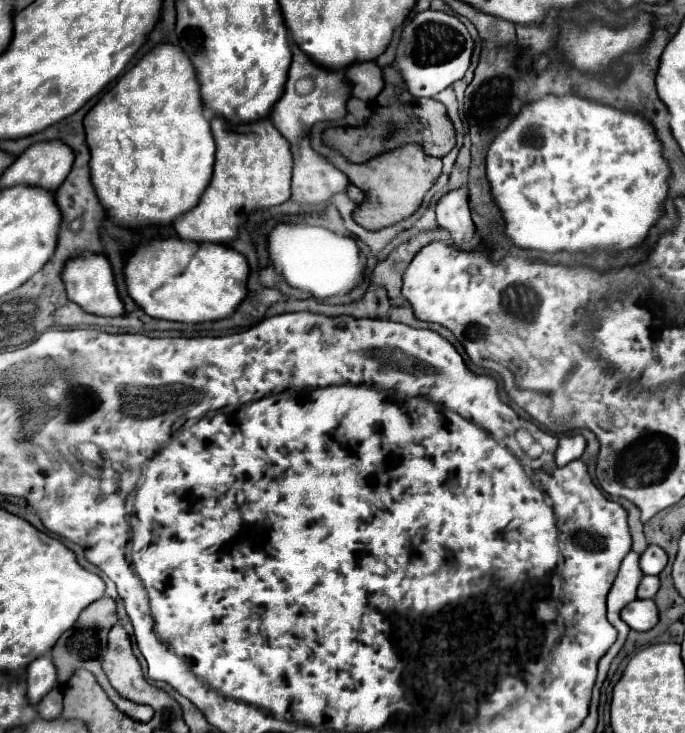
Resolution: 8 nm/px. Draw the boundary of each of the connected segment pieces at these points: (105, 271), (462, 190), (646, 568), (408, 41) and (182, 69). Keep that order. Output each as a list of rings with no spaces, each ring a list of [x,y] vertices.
[[[102,253],[76,255],[76,259],[68,259],[68,263],[64,263],[62,279],[64,279],[64,289],[68,293],[68,299],[78,303],[84,311],[94,313],[94,315],[106,315],[106,317],[124,315],[124,305],[120,301],[116,285],[114,285],[112,267]]]
[[[458,187],[450,193],[444,193],[436,203],[436,217],[438,227],[450,231],[452,243],[456,243],[458,247],[472,243],[476,227],[468,211],[468,187]]]
[[[650,545],[642,555],[640,555],[640,569],[644,575],[660,575],[660,571],[666,567],[666,551]]]
[[[426,9],[408,21],[396,49],[396,67],[414,97],[436,97],[440,91],[462,79],[472,57],[472,37],[464,23],[444,11]]]
[[[160,43],[148,51],[148,55],[126,71],[86,113],[84,127],[92,153],[92,185],[108,217],[120,227],[168,225],[196,205],[210,183],[216,145],[210,133],[210,121],[204,115],[196,71],[192,69],[192,61],[176,45]]]

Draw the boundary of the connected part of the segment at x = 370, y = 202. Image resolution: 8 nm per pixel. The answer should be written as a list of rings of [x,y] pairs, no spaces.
[[[316,123],[312,127],[312,147],[322,153],[322,155],[328,155],[330,161],[350,179],[350,183],[354,183],[358,189],[364,191],[366,199],[364,203],[360,203],[354,211],[354,221],[358,225],[362,225],[364,229],[370,229],[370,231],[376,231],[376,229],[382,229],[382,227],[390,227],[402,219],[406,219],[408,215],[412,215],[420,203],[422,203],[422,197],[426,195],[426,191],[434,185],[434,181],[438,179],[438,175],[442,173],[442,161],[436,159],[436,157],[428,157],[424,155],[424,151],[418,147],[418,145],[404,145],[404,147],[398,147],[390,153],[384,153],[384,155],[378,155],[362,165],[356,165],[356,163],[348,163],[338,151],[328,151],[328,147],[324,147],[322,143],[322,125],[330,125],[330,123]]]

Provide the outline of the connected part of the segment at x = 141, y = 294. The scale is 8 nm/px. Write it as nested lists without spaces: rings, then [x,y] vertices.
[[[154,237],[126,257],[124,283],[134,303],[150,317],[198,323],[230,317],[246,297],[248,263],[238,251],[216,243],[184,243],[176,237]]]

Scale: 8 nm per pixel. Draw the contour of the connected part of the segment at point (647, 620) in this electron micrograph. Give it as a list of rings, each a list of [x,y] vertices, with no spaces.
[[[634,599],[622,609],[622,619],[634,631],[650,631],[658,623],[656,603],[652,599]]]

